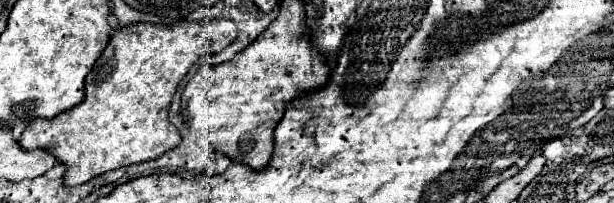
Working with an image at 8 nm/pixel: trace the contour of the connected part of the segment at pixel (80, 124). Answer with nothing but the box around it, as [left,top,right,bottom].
[19,19,237,187]

